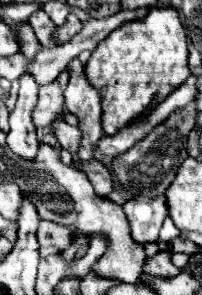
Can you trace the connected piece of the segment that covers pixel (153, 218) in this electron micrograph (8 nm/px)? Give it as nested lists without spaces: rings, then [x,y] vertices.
[[[164,194],[152,200],[128,200],[124,204],[124,212],[130,220],[132,238],[140,244],[146,244],[158,240],[158,230],[168,216],[168,204]]]

